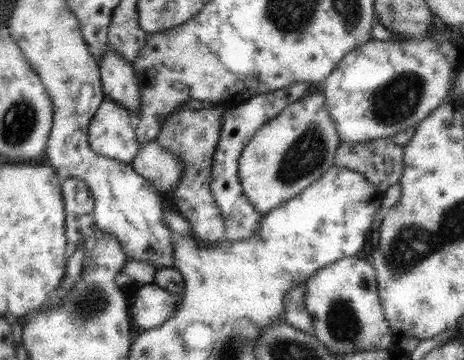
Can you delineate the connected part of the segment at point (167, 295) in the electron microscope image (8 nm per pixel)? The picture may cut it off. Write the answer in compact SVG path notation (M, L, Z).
M154 283L131 293L130 318L137 330L148 330L162 323L177 311L182 300L181 293L171 293Z

